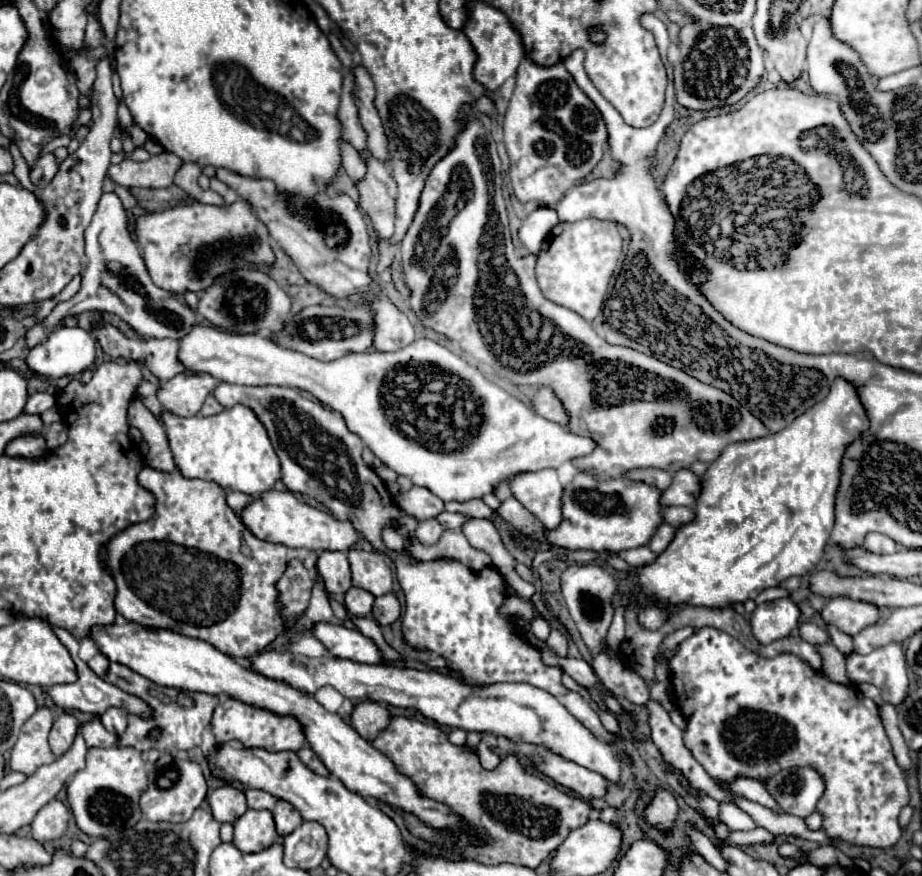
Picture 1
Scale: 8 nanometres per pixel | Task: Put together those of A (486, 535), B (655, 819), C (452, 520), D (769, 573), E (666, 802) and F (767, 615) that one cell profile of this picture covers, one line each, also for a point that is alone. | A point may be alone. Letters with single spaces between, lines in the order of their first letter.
A
B E
C
D
F

